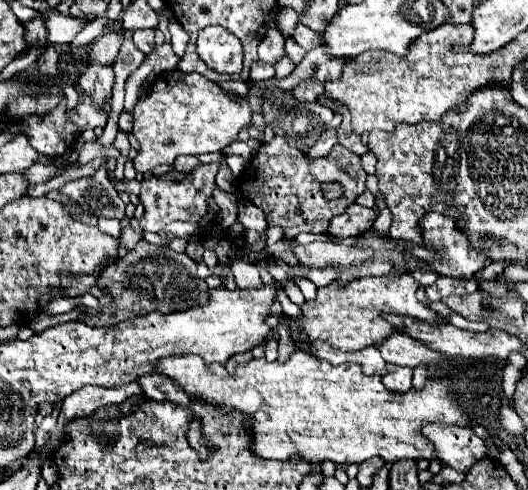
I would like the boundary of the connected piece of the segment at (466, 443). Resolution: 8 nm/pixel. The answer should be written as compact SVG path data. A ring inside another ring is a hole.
M426 425L422 431L430 441L434 441L438 459L456 471L468 473L476 461L488 457L484 439L476 437L470 427L458 429L456 425Z

